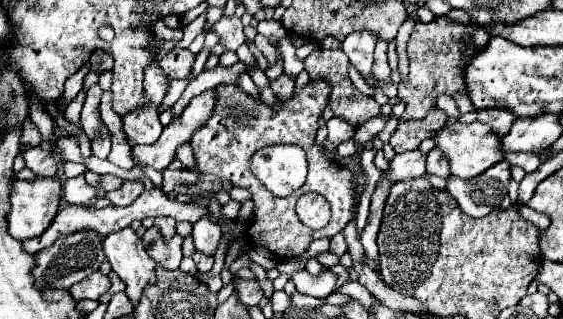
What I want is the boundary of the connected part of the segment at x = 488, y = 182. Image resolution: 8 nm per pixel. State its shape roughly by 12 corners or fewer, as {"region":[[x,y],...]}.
{"region":[[510,163],[474,179],[450,175],[446,191],[470,217],[500,207]]}

